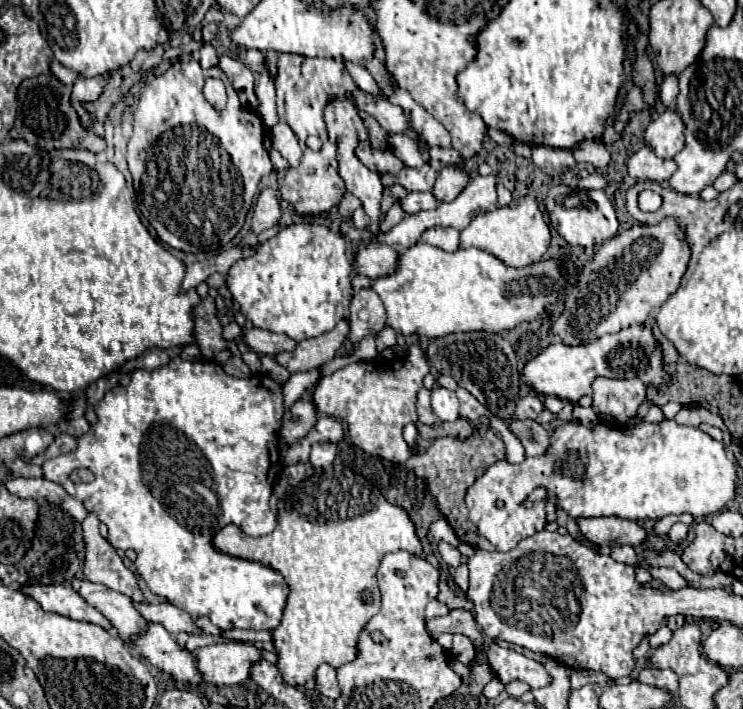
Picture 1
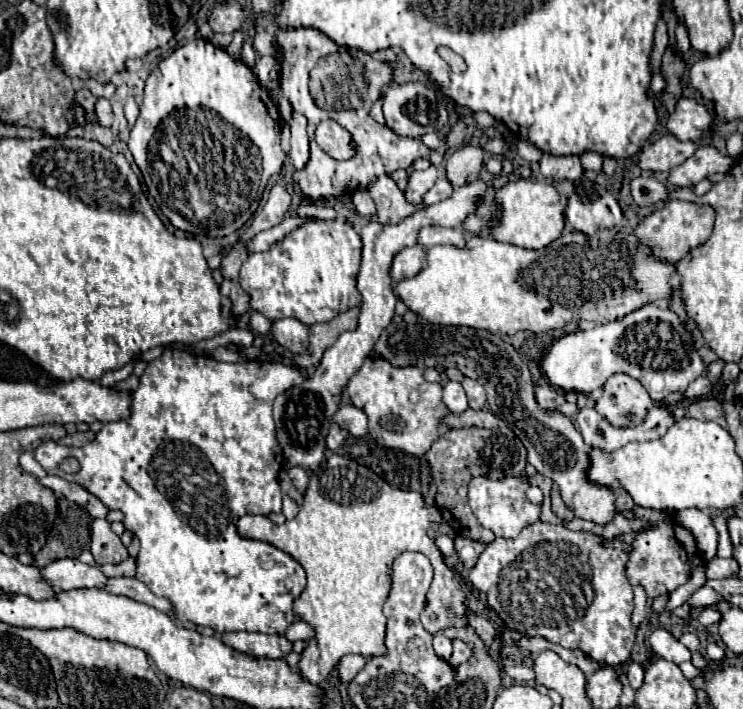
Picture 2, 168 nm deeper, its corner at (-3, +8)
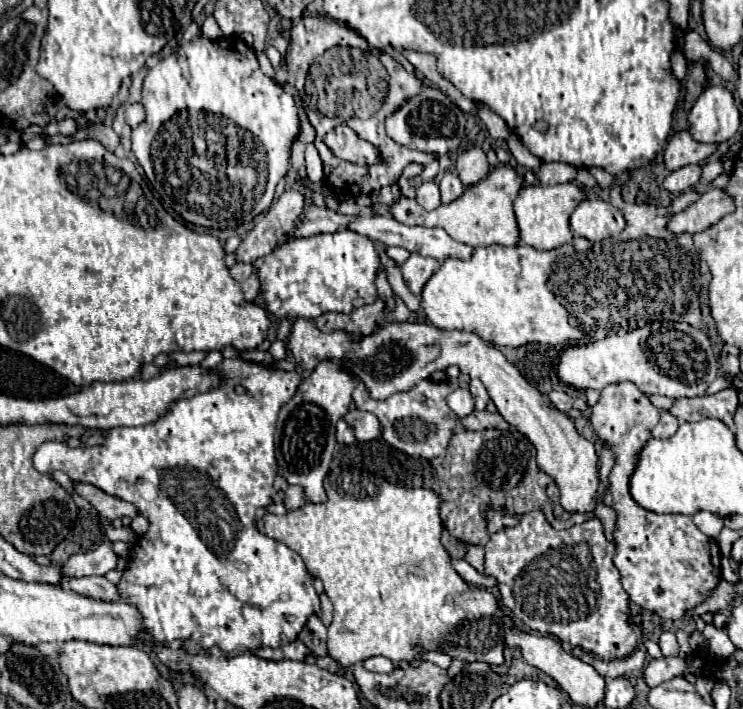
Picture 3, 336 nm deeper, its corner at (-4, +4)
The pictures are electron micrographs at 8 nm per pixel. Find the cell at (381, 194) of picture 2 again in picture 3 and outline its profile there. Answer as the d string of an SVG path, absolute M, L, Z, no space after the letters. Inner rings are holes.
M508 165L496 167L484 181L468 187L460 199L440 205L436 211L424 211L416 199L400 195L396 203L390 205L390 213L396 221L404 225L424 225L424 227L442 227L452 239L466 243L470 247L482 245L518 245L518 225L512 209L512 201L522 187L522 177Z

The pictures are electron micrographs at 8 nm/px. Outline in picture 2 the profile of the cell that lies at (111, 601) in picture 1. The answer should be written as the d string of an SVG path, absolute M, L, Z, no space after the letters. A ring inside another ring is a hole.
M57 559L49 565L41 567L41 579L51 585L53 589L79 589L79 587L99 587L103 589L103 583L107 577L93 565L85 565L79 559Z

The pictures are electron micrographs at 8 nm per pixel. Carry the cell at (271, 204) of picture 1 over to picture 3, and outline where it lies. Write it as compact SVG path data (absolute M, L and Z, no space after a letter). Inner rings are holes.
M284 191L256 223L256 227L246 235L246 239L236 249L238 263L254 263L276 249L276 245L296 227L302 215L304 197L298 191Z

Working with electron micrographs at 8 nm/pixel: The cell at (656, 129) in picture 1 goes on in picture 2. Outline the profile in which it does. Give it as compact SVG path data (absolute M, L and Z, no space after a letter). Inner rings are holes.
M681 99L675 113L667 121L667 129L681 141L703 141L711 137L711 111L697 99Z

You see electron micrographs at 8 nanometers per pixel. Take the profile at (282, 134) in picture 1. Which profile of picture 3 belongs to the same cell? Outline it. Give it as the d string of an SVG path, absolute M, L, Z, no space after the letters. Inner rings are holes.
M312 143L306 145L306 173L312 183L322 181L322 161L320 161L320 155Z

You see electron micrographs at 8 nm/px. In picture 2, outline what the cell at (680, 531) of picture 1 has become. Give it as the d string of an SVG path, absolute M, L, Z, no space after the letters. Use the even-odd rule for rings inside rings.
M683 509L677 513L677 523L683 523L683 527L687 527L695 535L695 539L699 543L699 551L703 551L703 555L707 559L715 557L719 533L717 533L709 513L701 511L701 509Z

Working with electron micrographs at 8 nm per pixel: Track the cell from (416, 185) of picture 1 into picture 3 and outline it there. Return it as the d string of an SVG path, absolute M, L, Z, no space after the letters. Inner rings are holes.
M426 181L422 183L418 189L416 189L416 201L418 205L422 205L424 209L436 209L440 207L440 191L438 191L438 185L434 181Z

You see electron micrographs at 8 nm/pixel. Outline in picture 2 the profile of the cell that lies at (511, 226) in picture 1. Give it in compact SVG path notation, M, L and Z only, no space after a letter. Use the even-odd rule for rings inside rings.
M517 179L499 189L495 199L501 205L501 217L497 227L489 229L489 235L497 241L519 245L525 249L543 249L563 233L563 213L567 207L567 197L559 193L551 183Z

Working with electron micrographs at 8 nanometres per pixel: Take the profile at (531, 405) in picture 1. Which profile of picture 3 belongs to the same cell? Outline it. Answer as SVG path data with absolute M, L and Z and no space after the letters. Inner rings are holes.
M552 391L550 395L550 401L552 401L552 405L558 409L558 411L562 411L562 413L568 413L570 409L572 409L572 397L568 397L566 393L562 393L562 391Z

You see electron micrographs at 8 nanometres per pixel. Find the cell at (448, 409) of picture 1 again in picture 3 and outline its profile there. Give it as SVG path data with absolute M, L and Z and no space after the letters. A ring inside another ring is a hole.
M456 389L452 395L448 395L448 407L458 415L458 417L466 417L474 411L474 399L470 395L468 389Z

